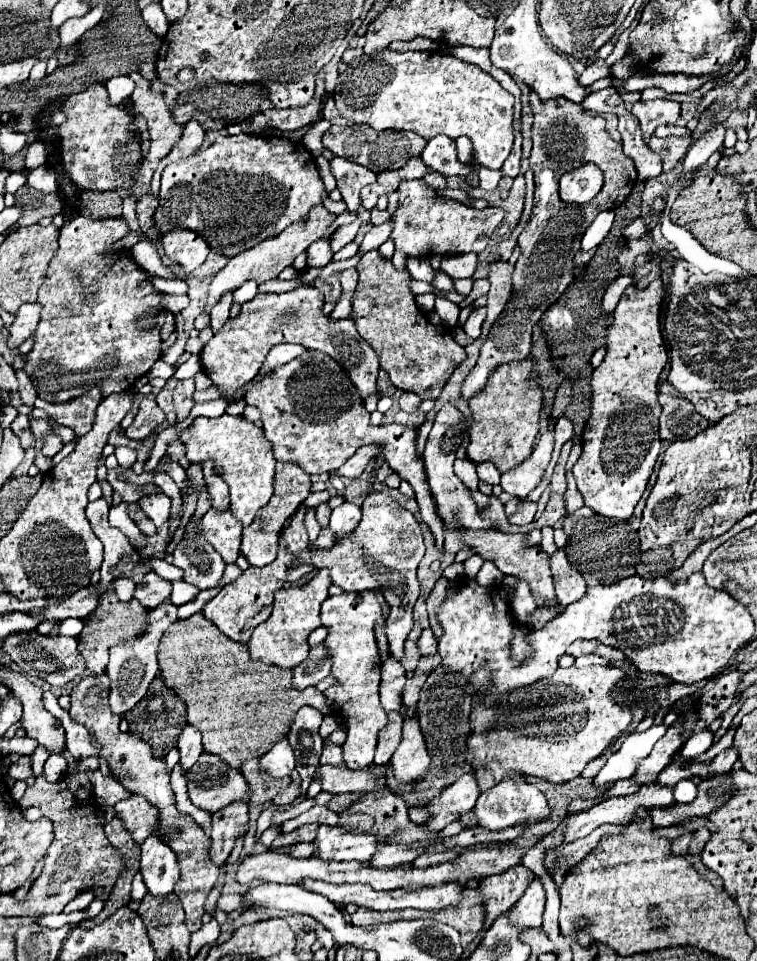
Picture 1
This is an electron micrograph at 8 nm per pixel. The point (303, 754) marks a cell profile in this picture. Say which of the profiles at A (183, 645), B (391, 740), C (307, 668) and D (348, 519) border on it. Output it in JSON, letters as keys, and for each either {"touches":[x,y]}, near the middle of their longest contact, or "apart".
{"A":{"touches":[299,709]},"B":"apart","C":"apart","D":"apart"}

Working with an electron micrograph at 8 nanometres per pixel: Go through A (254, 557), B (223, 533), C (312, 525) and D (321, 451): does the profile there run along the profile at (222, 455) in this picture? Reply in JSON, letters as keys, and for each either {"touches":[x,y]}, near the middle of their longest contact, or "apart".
{"A":{"touches":[268,500]},"B":{"touches":[236,517]},"C":"apart","D":{"touches":[269,443]}}

